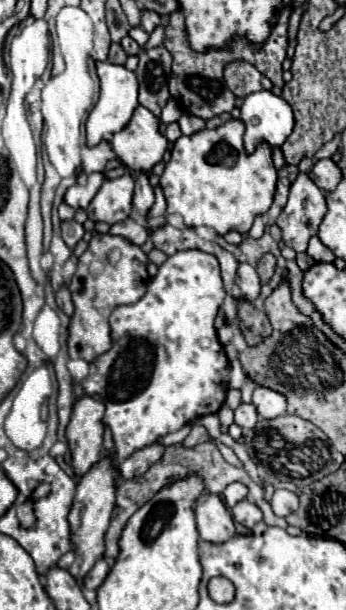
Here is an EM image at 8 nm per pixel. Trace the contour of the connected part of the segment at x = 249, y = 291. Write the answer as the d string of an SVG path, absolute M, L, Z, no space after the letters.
M240 263L240 267L238 267L238 287L240 287L244 299L250 301L250 303L260 295L260 279L258 279L258 273L252 265Z

